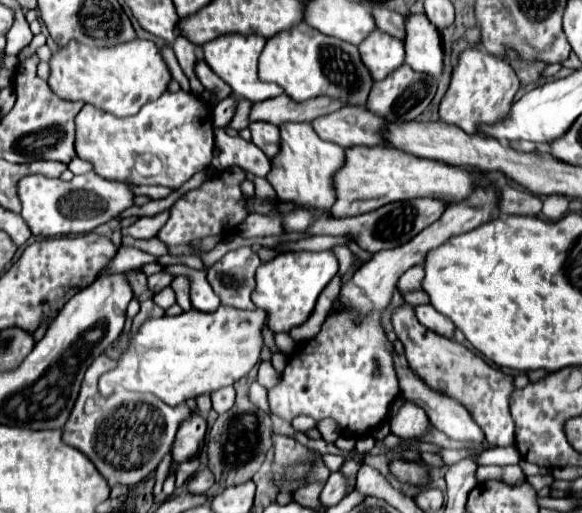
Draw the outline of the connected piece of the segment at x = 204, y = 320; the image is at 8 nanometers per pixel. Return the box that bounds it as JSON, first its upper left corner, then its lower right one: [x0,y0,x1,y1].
[99,305,267,405]

